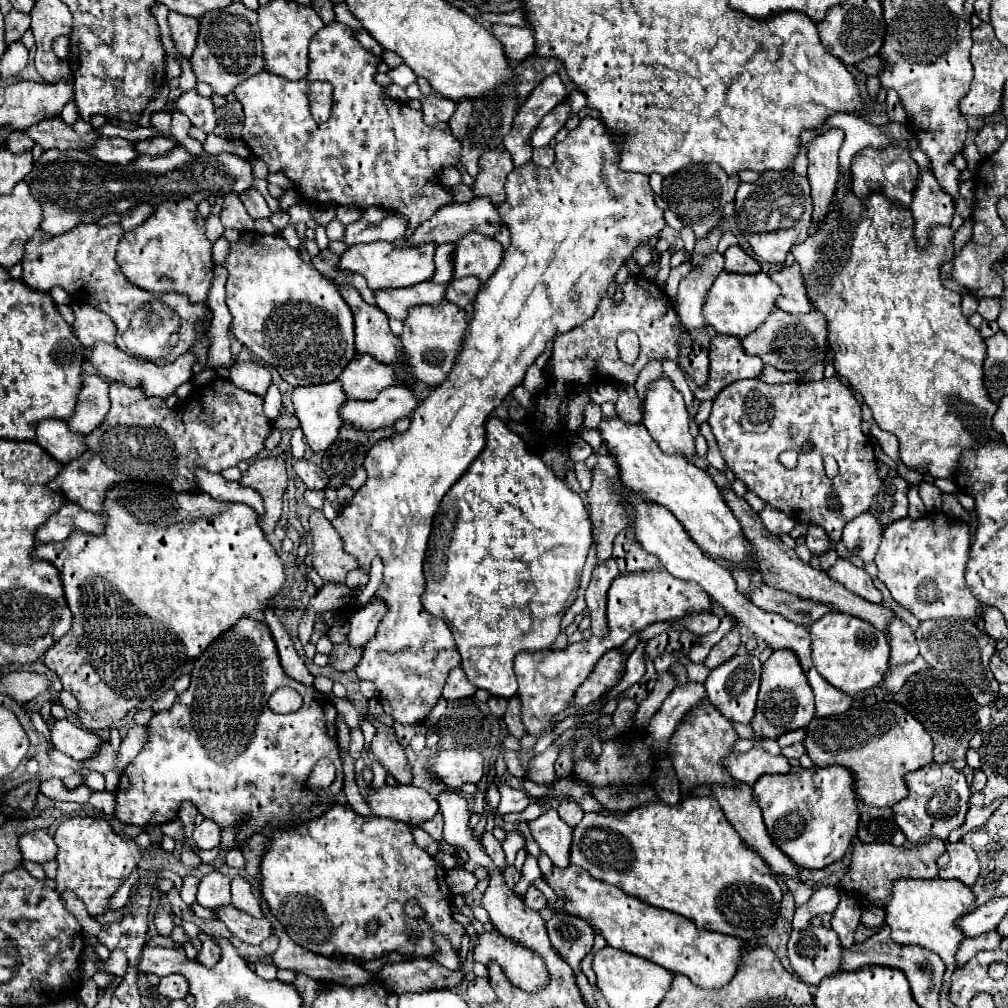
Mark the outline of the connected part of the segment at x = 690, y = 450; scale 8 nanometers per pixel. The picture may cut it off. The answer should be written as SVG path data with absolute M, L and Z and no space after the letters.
M661 377L647 387L645 393L645 415L643 425L651 431L653 439L663 447L665 453L675 453L691 459L695 455L695 439L689 433L689 415L683 403L683 395L673 387L669 377Z

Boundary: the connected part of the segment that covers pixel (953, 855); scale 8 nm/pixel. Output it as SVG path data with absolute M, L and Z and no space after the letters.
M961 841L949 843L947 853L949 853L949 863L945 869L939 869L939 877L941 879L957 879L971 887L979 875L977 853L969 845L963 845Z

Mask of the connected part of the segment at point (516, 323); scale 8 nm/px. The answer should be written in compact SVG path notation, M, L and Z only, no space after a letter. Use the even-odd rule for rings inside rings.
M583 119L577 129L569 131L567 137L555 145L555 153L557 159L547 169L527 163L507 175L507 199L497 209L503 223L511 231L511 245L505 251L499 269L487 279L475 299L475 311L467 325L465 339L451 373L413 411L407 433L397 433L391 439L379 441L369 451L365 459L367 481L353 495L351 505L345 505L331 521L343 539L343 549L357 559L363 571L371 569L371 561L375 557L383 561L383 585L377 589L375 597L387 605L387 615L379 623L377 637L363 647L355 673L359 679L375 683L383 711L401 725L421 723L439 701L449 671L461 665L461 655L455 649L451 629L443 619L429 615L421 603L421 595L425 591L423 559L427 539L431 533L433 515L443 495L483 451L485 421L489 413L517 385L521 385L527 367L533 365L543 353L543 345L551 341L555 333L567 333L587 321L595 313L599 299L605 295L619 267L631 257L633 249L647 243L649 237L659 235L665 227L663 211L653 201L649 177L643 173L619 171L619 145L611 139L599 119ZM627 177L637 181L631 183L635 187L627 187L627 183L623 183Z

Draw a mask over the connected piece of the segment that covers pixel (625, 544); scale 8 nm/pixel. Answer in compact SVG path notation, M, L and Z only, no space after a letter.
M625 527L613 543L613 559L619 565L621 573L631 571L649 571L653 567L659 567L659 559L651 553L647 553L635 539L631 527Z

